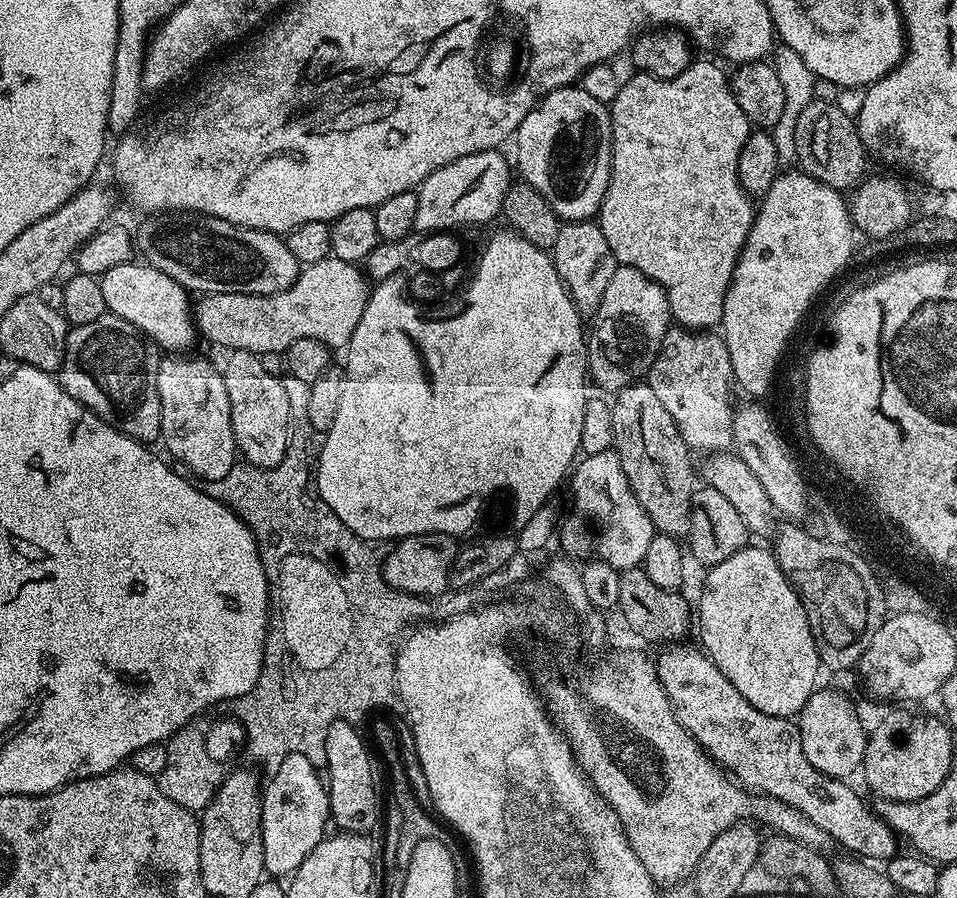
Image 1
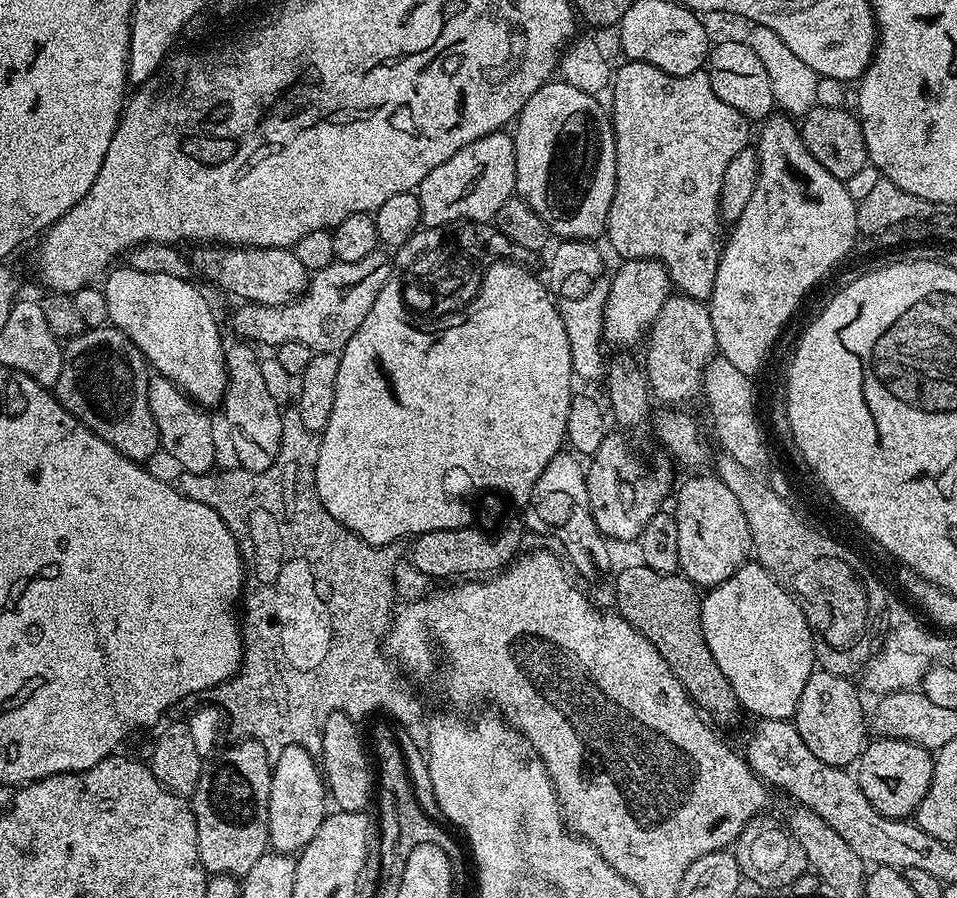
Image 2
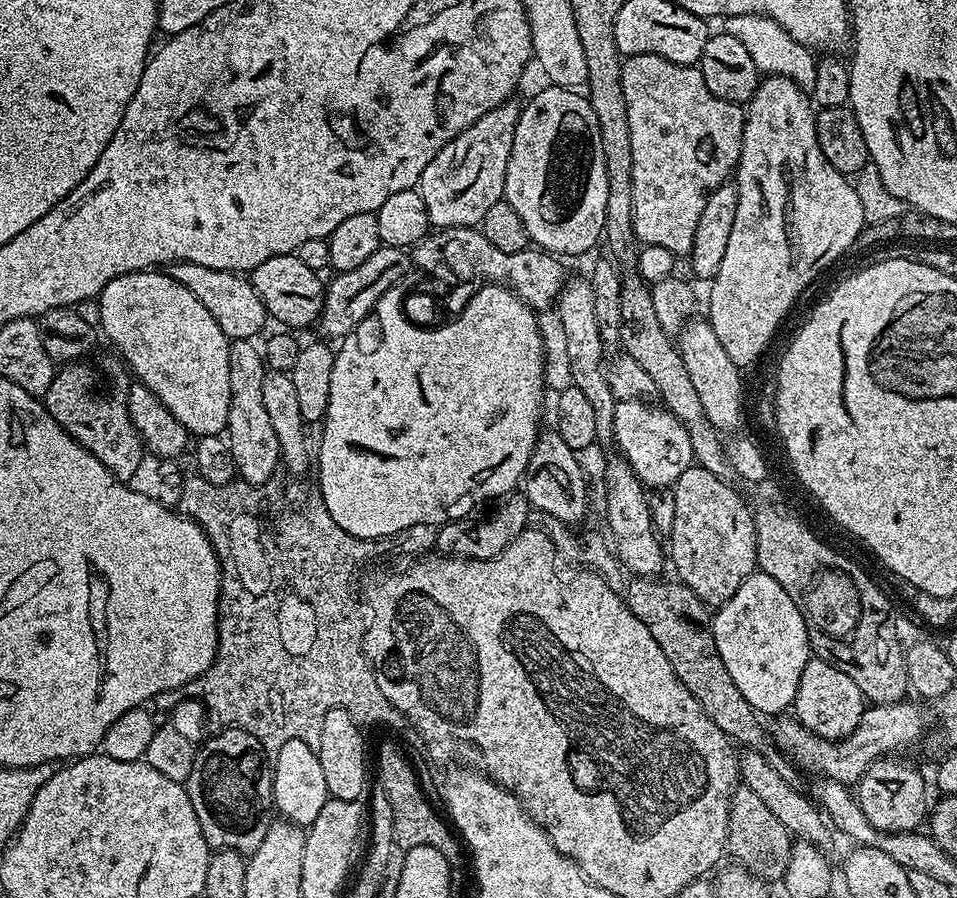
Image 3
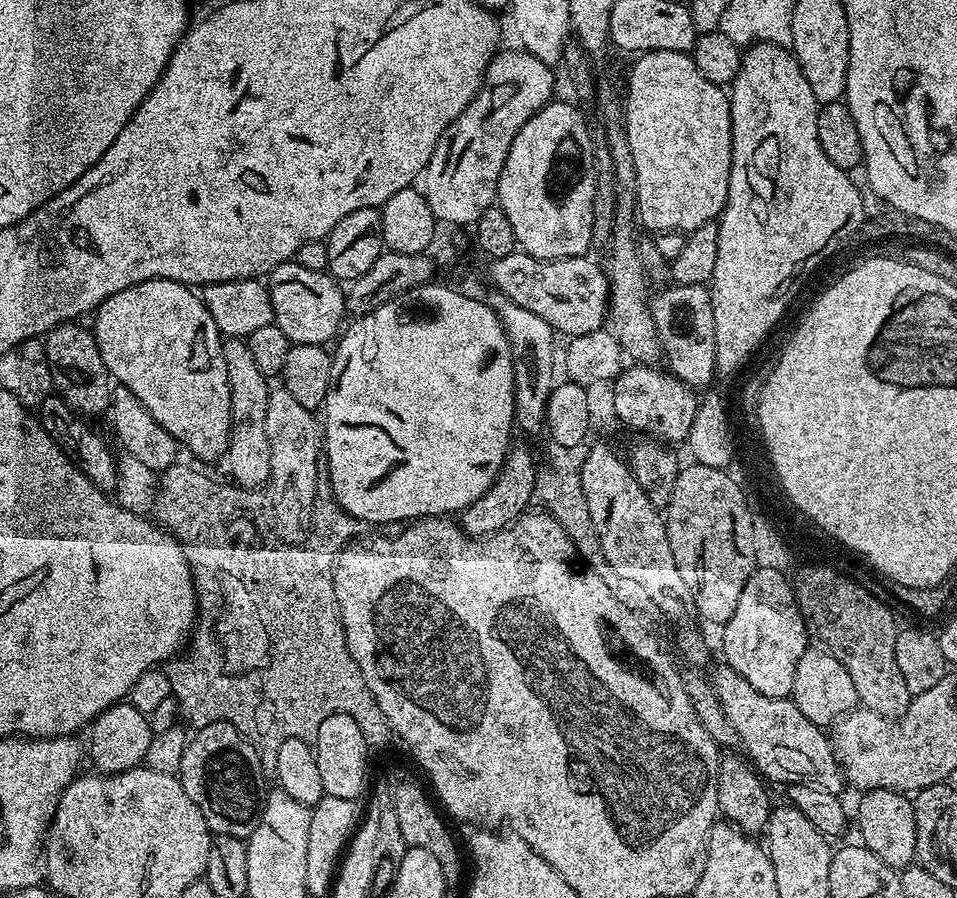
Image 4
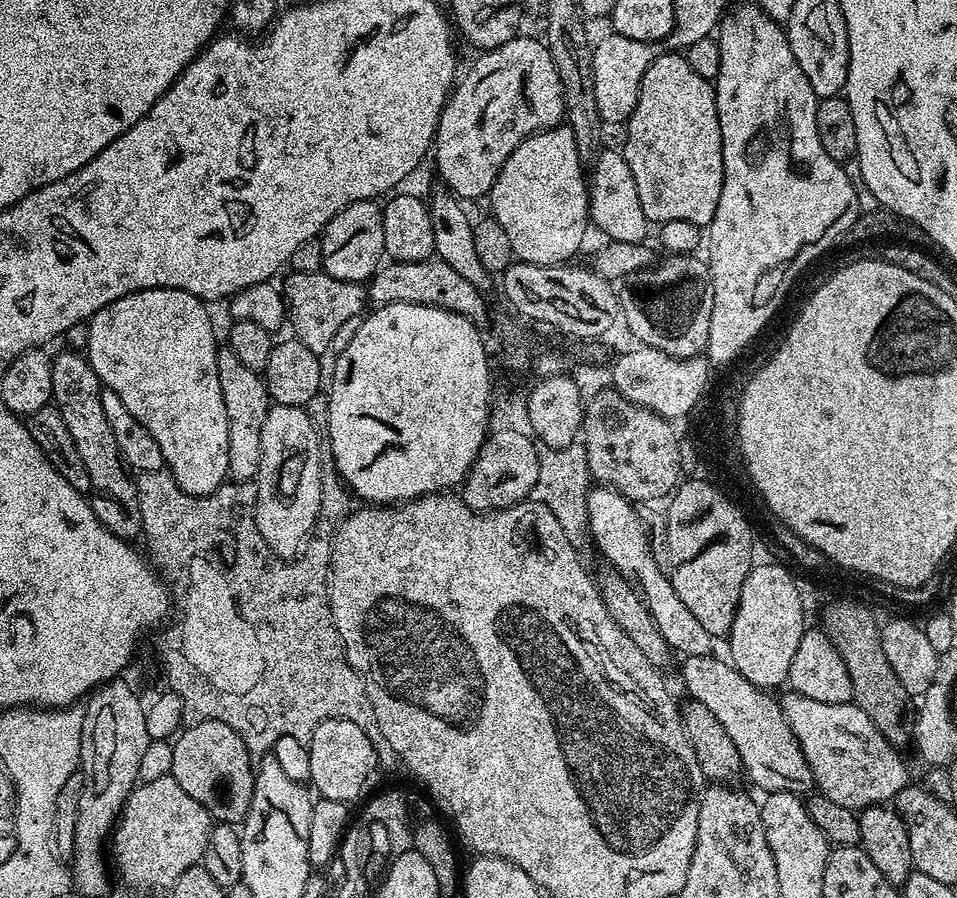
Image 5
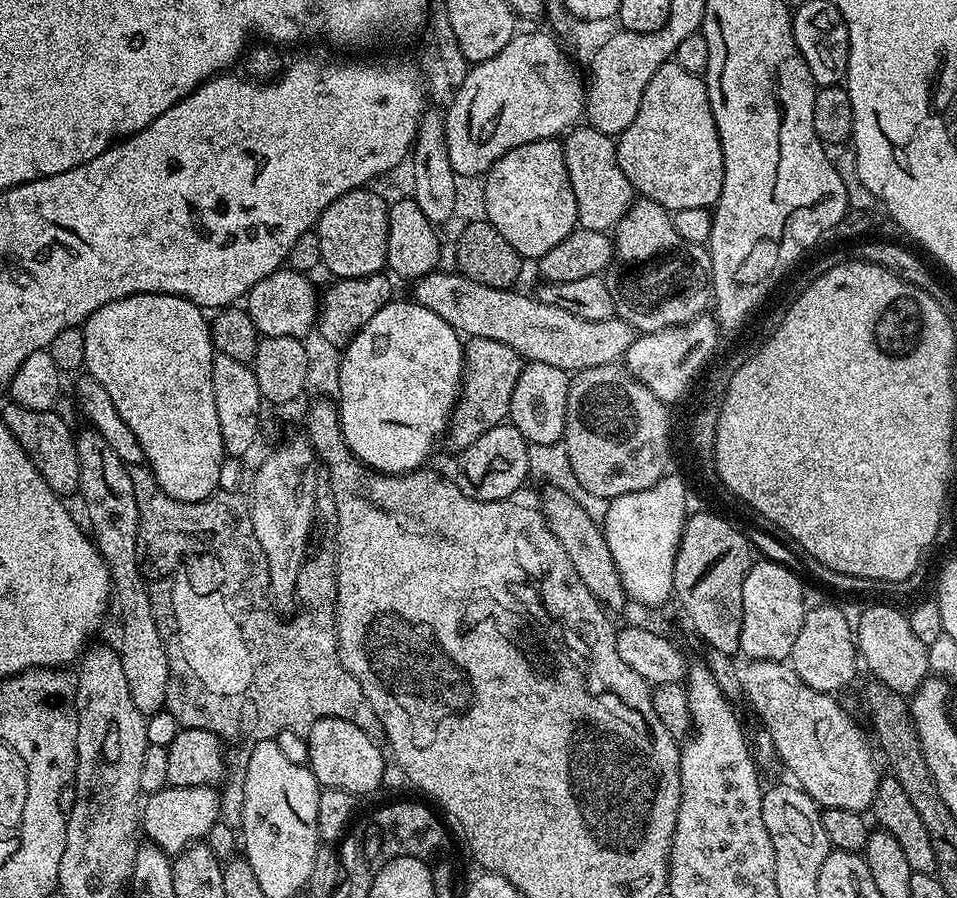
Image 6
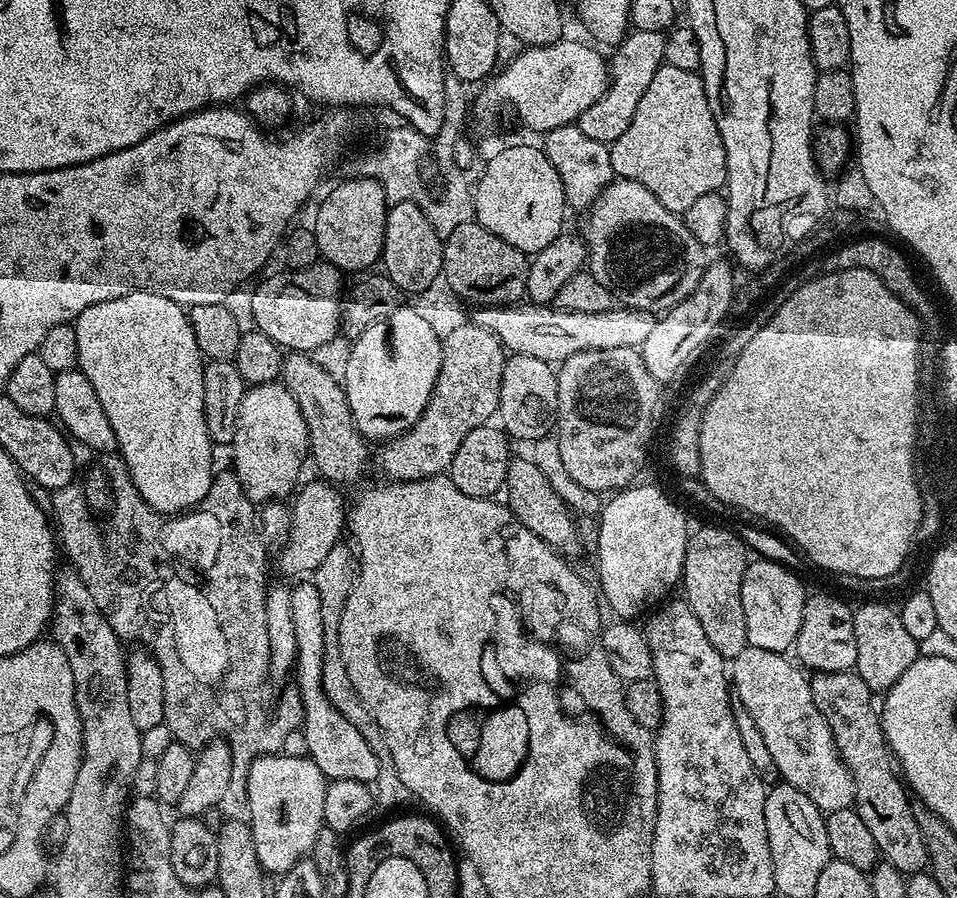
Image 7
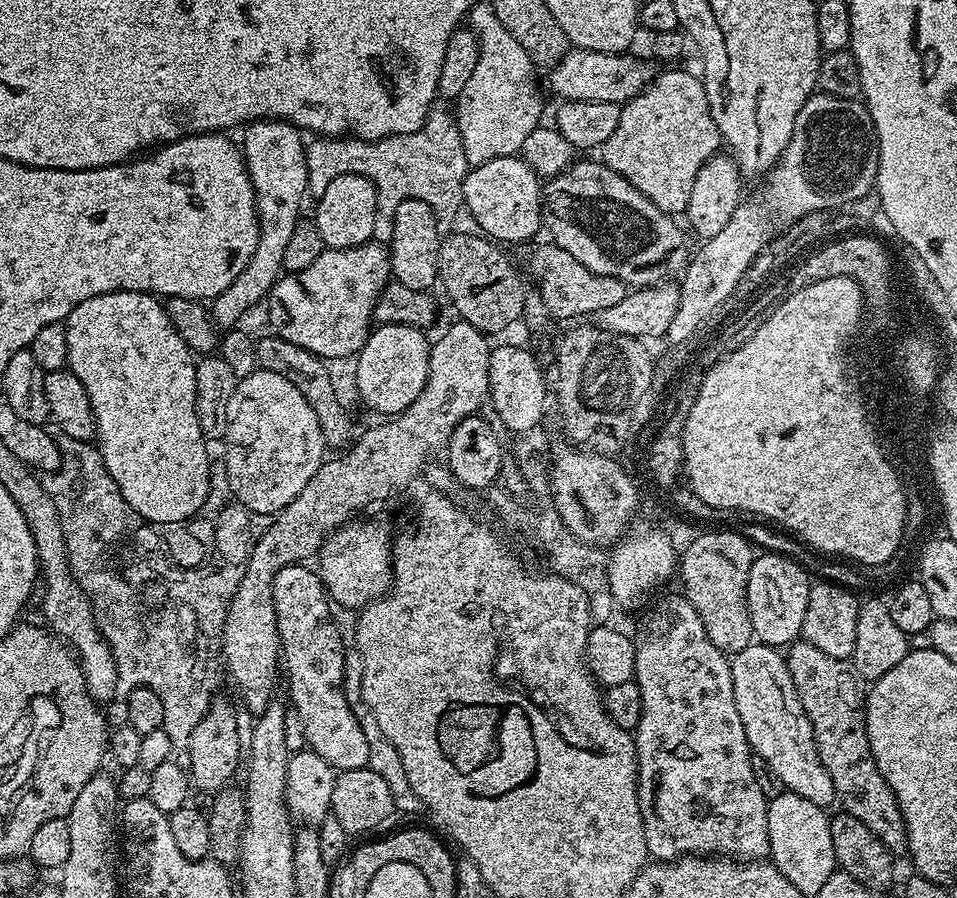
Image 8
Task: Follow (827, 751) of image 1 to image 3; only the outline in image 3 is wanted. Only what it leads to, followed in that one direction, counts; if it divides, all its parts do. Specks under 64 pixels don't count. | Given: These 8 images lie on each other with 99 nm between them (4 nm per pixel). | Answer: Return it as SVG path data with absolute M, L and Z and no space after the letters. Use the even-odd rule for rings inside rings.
M810 658L802 678L798 678L798 694L794 705L795 719L799 720L806 730L819 736L821 740L847 740L850 734L860 725L866 701L862 690L858 690L854 678L842 674L827 658Z

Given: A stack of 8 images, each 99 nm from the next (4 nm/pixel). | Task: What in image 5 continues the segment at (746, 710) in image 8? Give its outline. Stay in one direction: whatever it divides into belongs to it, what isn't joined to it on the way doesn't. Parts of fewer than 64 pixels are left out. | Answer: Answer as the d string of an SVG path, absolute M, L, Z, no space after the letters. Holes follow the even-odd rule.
M788 690L779 701L786 722L812 771L818 792L853 810L895 801L898 790L909 787L908 768L901 753L877 730L855 702L814 702Z

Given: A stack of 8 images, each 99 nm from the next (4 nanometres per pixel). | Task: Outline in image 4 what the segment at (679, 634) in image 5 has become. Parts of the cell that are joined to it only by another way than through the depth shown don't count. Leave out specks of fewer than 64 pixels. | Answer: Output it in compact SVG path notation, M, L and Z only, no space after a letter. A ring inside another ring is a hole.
M604 440L591 444L587 445L584 453L584 461L580 467L580 481L582 482L582 494L586 494L586 506L590 510L590 522L602 546L602 554L606 562L610 562L618 578L628 579L632 583L632 588L640 591L666 619L693 619L696 616L694 598L690 598L690 589L686 587L682 573L674 562L674 554L670 550L668 525L661 509L655 508L650 498L646 498L646 490L638 486L638 478L634 478L631 468L628 467L627 459L623 455L619 456Z

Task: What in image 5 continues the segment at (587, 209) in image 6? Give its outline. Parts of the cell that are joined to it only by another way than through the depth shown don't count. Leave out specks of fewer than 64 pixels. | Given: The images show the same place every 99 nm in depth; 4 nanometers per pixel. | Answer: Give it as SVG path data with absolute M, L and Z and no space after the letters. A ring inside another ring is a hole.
M600 150L590 164L588 181L588 214L598 231L606 234L609 241L627 244L643 243L647 237L650 222L645 218L638 199L638 188L630 172L629 163L619 150Z

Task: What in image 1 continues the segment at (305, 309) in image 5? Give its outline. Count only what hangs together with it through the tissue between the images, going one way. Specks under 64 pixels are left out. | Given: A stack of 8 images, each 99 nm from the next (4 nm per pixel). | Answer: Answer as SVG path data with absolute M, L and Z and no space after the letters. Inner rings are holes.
M166 212L144 218L134 228L134 248L143 263L162 270L192 294L278 294L299 278L302 267L290 254L287 239L277 233L243 228L194 212Z

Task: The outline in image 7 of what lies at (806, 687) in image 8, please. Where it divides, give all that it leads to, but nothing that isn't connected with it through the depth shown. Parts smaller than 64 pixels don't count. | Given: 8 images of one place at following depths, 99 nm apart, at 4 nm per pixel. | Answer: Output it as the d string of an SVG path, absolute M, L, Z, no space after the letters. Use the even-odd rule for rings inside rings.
M817 672L811 677L812 697L826 718L836 743L838 754L854 782L854 809L866 822L881 857L905 877L923 872L929 867L928 847L922 842L922 830L914 818L913 801L905 781L898 775L892 751L880 725L878 704L866 682L851 672Z

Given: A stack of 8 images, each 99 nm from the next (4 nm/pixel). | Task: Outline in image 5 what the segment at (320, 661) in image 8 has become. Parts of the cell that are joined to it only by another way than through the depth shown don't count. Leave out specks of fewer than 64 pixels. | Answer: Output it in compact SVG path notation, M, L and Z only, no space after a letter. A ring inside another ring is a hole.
M327 720L322 722L314 730L312 740L309 742L308 753L310 754L310 784L319 795L326 800L342 802L351 805L372 784L372 779L378 773L378 761L376 751L362 734L354 722L345 720Z

